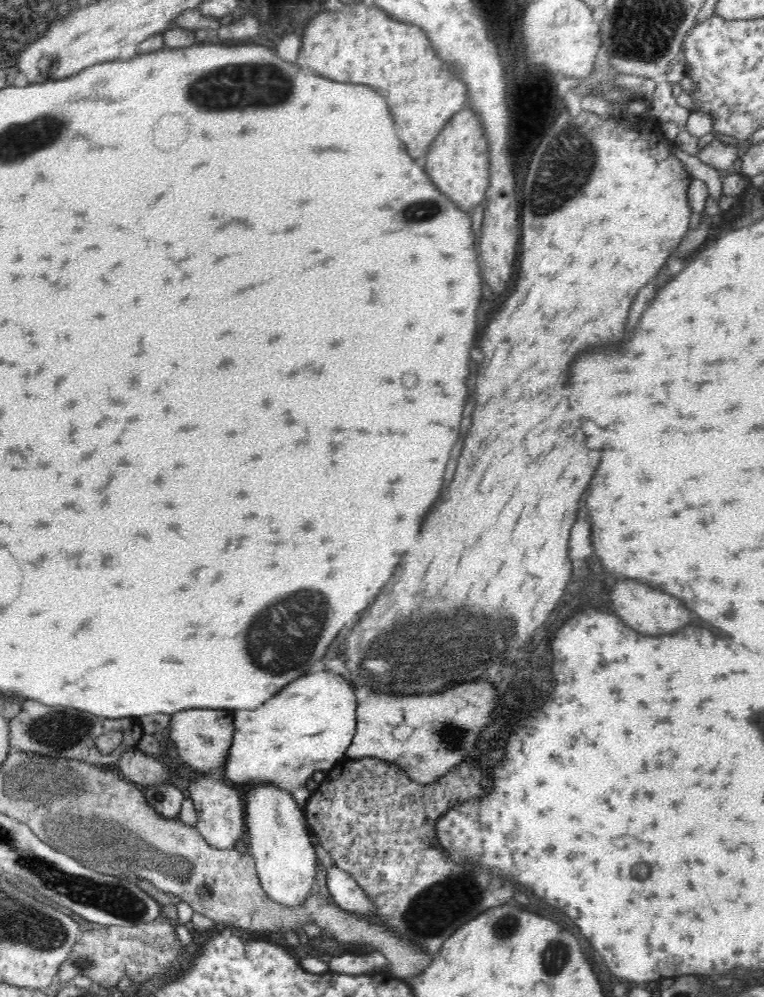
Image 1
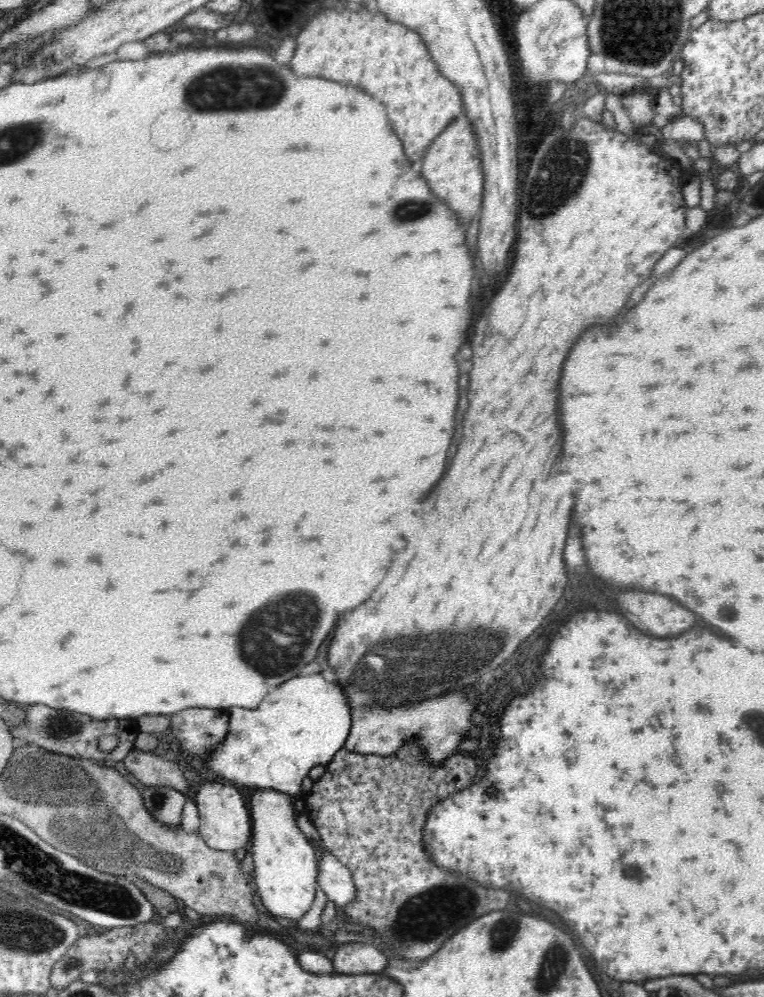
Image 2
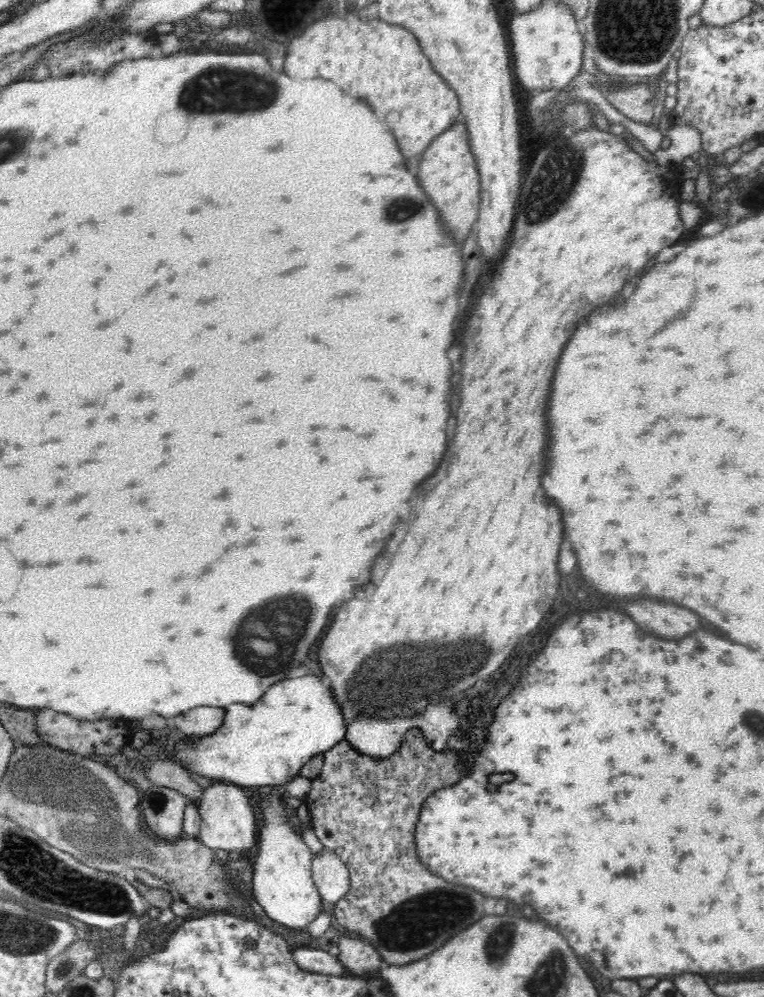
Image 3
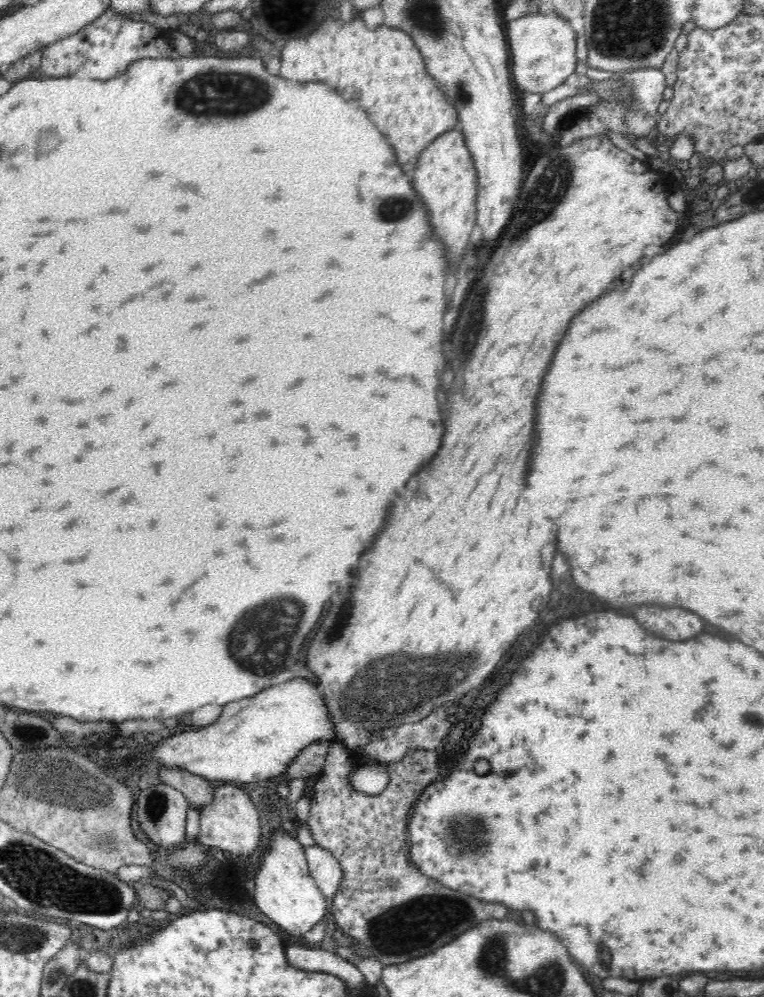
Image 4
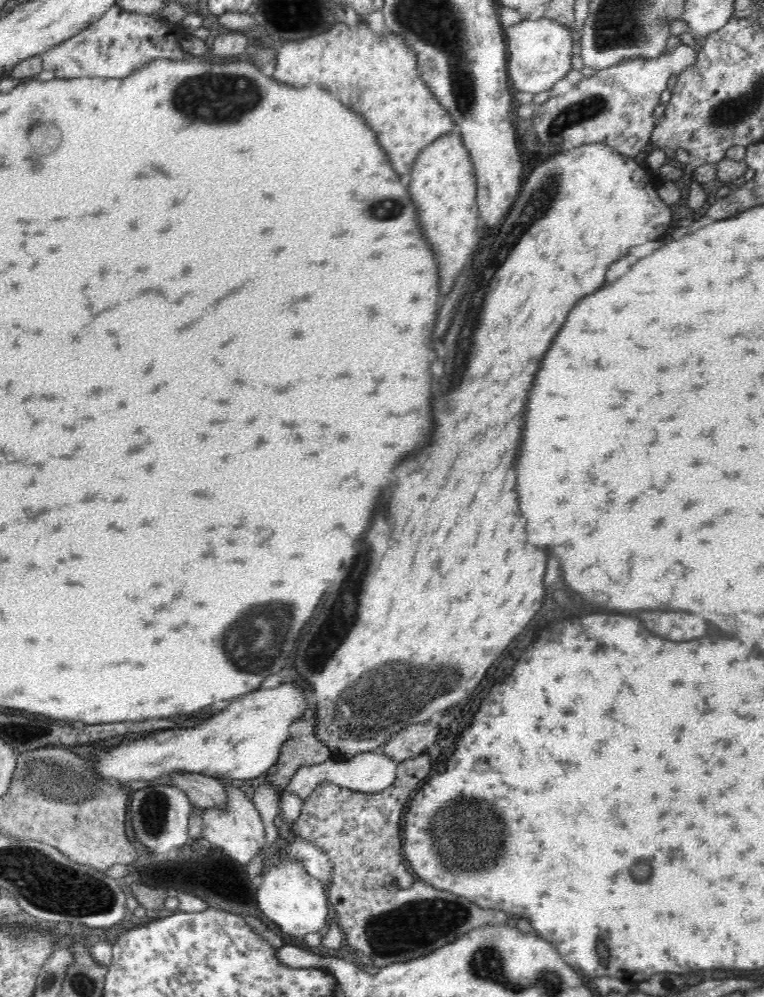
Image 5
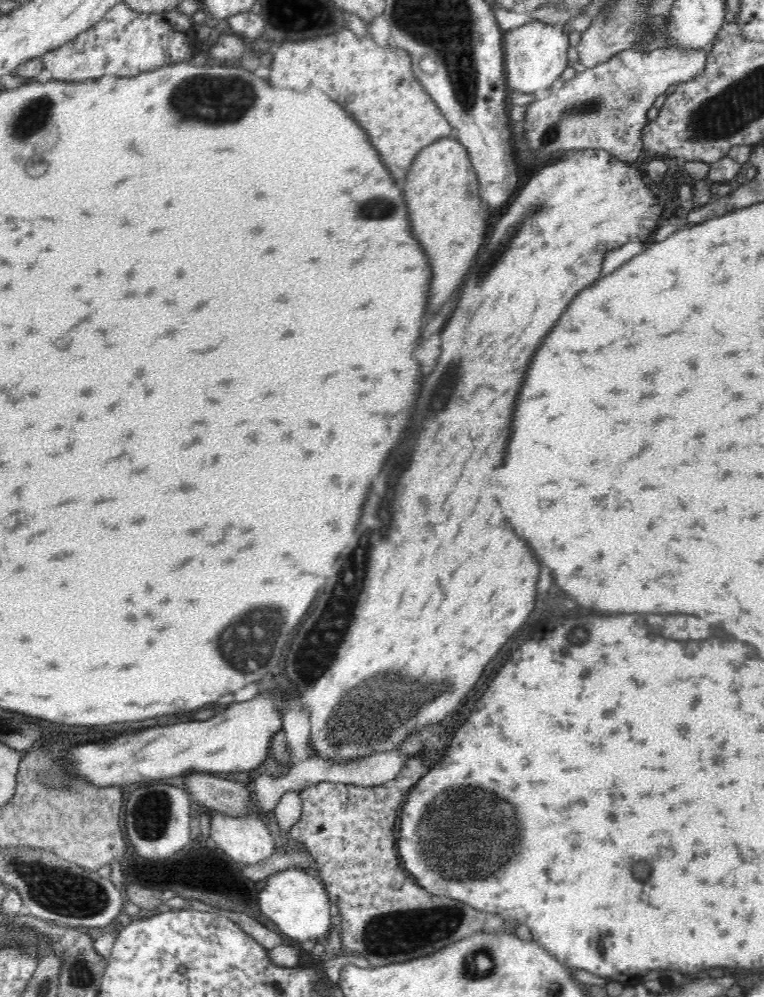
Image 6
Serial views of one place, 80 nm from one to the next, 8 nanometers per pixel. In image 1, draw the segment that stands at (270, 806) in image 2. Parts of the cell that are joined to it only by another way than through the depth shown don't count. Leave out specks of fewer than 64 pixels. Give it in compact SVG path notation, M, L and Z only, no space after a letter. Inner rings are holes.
M254 783L246 798L248 853L255 861L261 887L270 900L282 906L302 906L315 886L318 864L303 809L288 791L277 788L275 784Z

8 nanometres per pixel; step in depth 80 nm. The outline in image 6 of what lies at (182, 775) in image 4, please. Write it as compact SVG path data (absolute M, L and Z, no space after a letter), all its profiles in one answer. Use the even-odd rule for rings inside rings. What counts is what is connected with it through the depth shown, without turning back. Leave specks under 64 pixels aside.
M208 773L187 774L185 790L191 802L196 802L204 810L244 818L248 806L255 806L246 784L238 780L227 780Z

